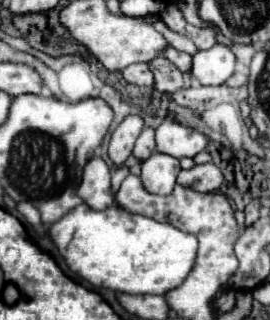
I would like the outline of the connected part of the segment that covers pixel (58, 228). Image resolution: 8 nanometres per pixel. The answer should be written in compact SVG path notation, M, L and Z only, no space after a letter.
M81 204L75 210L67 212L59 222L51 224L49 236L57 246L59 254L63 256L65 264L79 278L87 280L95 288L107 288L125 294L165 294L177 288L191 272L195 252L197 252L197 238L193 234L185 234L173 228L171 224L161 224L155 222L153 218L127 212L117 204L99 212L91 210L87 204Z

